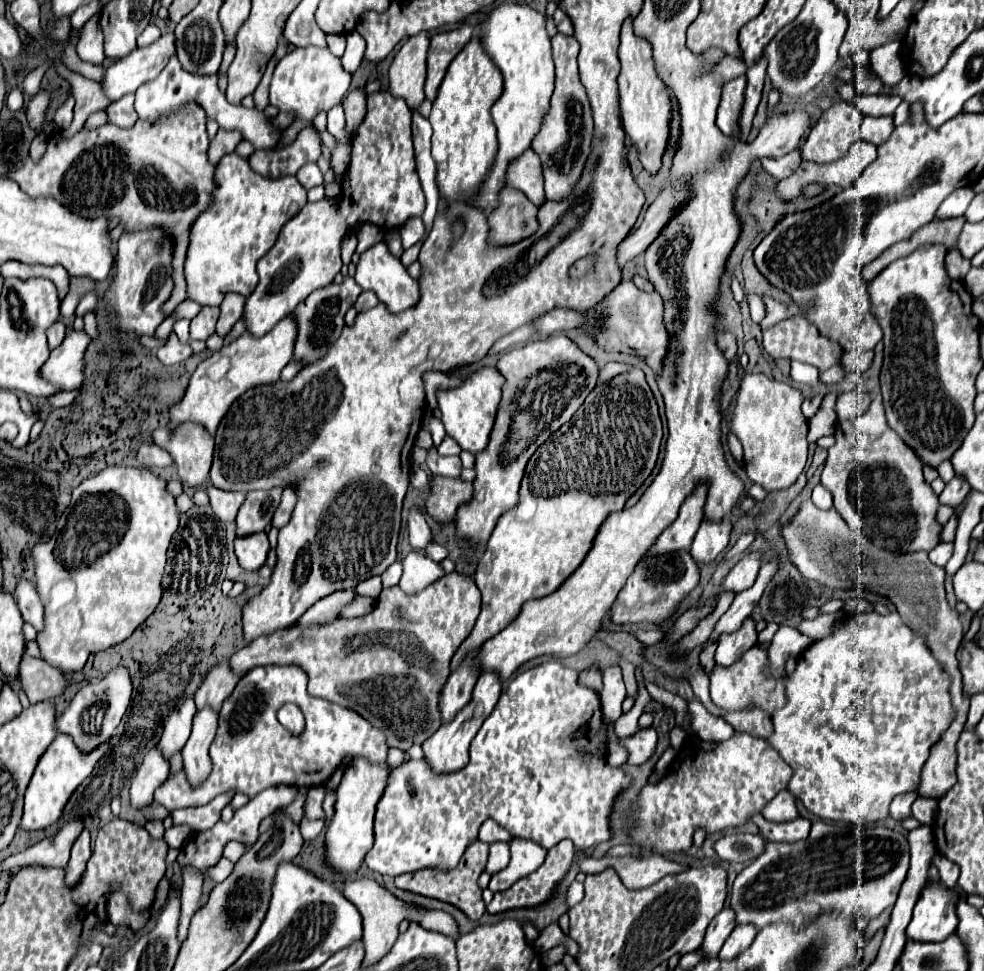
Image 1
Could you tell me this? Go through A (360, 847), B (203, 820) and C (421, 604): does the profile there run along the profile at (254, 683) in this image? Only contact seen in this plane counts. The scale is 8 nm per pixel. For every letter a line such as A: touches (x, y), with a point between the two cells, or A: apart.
A: touches (369, 761)
B: touches (204, 804)
C: touches (355, 712)

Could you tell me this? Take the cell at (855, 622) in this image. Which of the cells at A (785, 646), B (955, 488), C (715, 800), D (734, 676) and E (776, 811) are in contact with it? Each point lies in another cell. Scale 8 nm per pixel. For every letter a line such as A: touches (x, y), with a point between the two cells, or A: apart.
A: touches (804, 648)
B: apart
C: touches (782, 759)
D: touches (784, 696)
E: touches (791, 794)

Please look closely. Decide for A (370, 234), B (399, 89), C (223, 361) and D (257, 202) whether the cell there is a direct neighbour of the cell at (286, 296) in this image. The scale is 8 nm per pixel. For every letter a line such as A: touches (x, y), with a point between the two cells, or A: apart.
A: touches (372, 224)
B: touches (398, 97)
C: touches (270, 330)
D: touches (271, 249)

